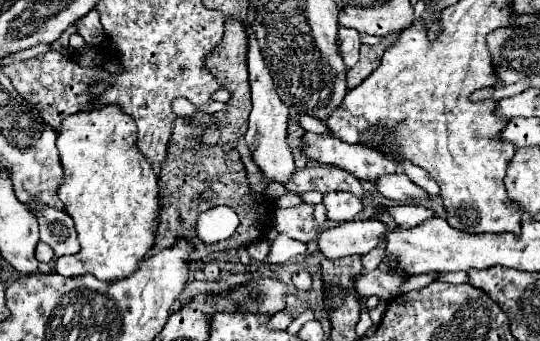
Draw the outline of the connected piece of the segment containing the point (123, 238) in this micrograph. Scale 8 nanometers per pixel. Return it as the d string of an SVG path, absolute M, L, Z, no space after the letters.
M106 105L102 109L90 109L90 111L74 113L74 115L66 117L62 121L62 127L60 127L58 139L56 139L56 147L60 151L60 161L62 161L62 167L64 167L64 181L58 187L58 197L66 205L68 215L76 223L76 233L78 233L78 241L80 241L80 247L82 247L78 255L68 255L68 257L56 259L56 273L60 273L60 275L86 275L86 273L90 273L90 275L94 275L96 279L102 279L102 281L128 277L130 273L134 273L138 269L138 263L144 259L144 253L148 253L152 249L156 221L158 221L158 177L156 177L152 165L146 161L146 157L136 147L136 123L134 123L134 119L130 119L130 115L126 115L126 111L122 111L118 105Z

